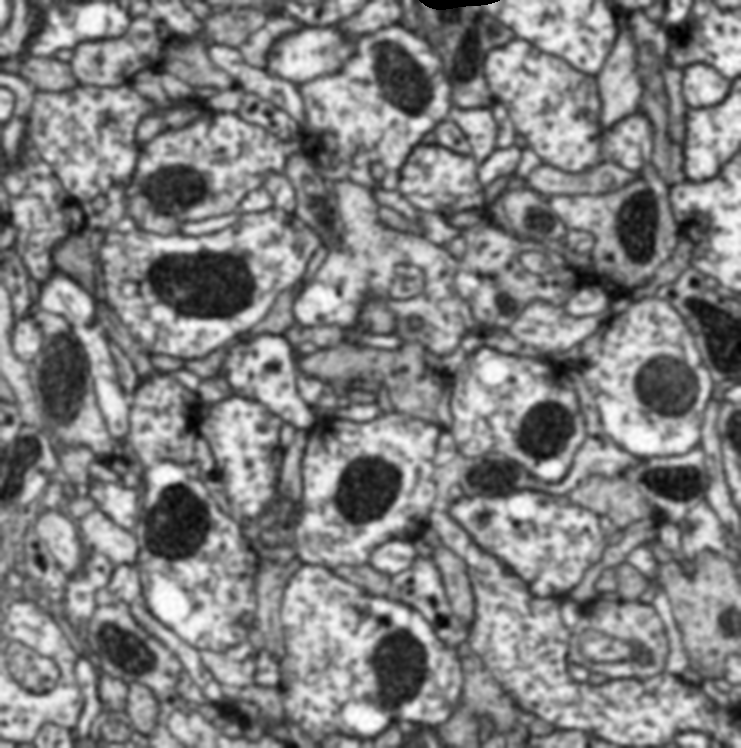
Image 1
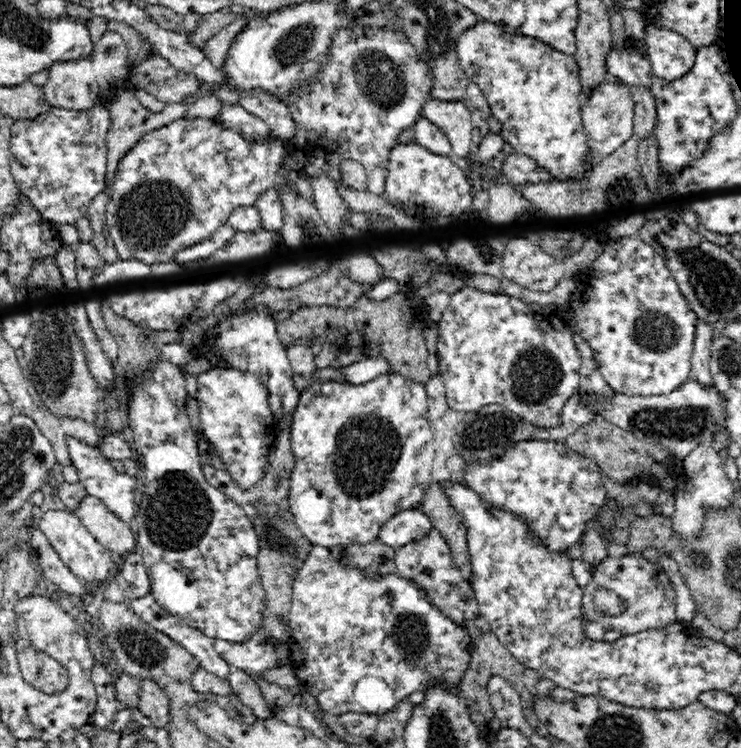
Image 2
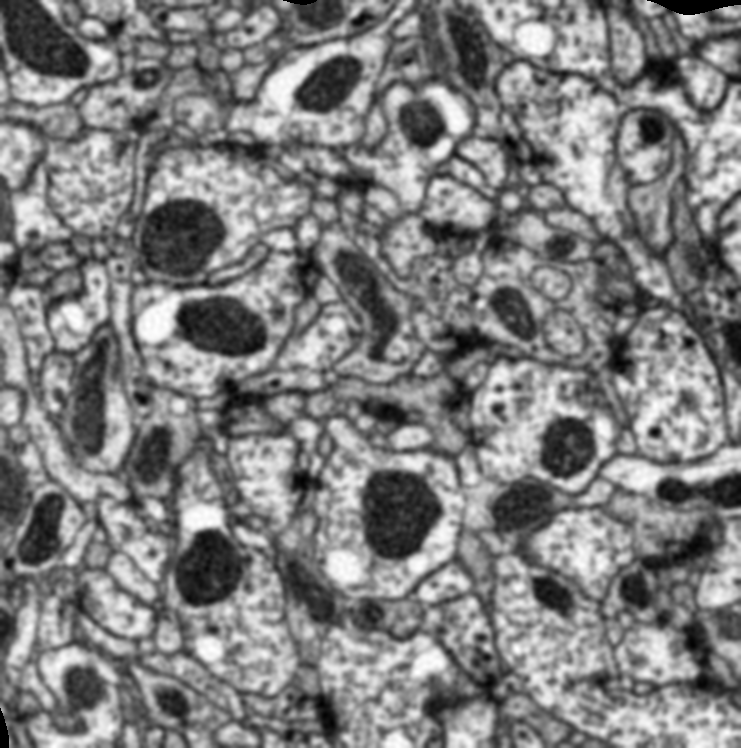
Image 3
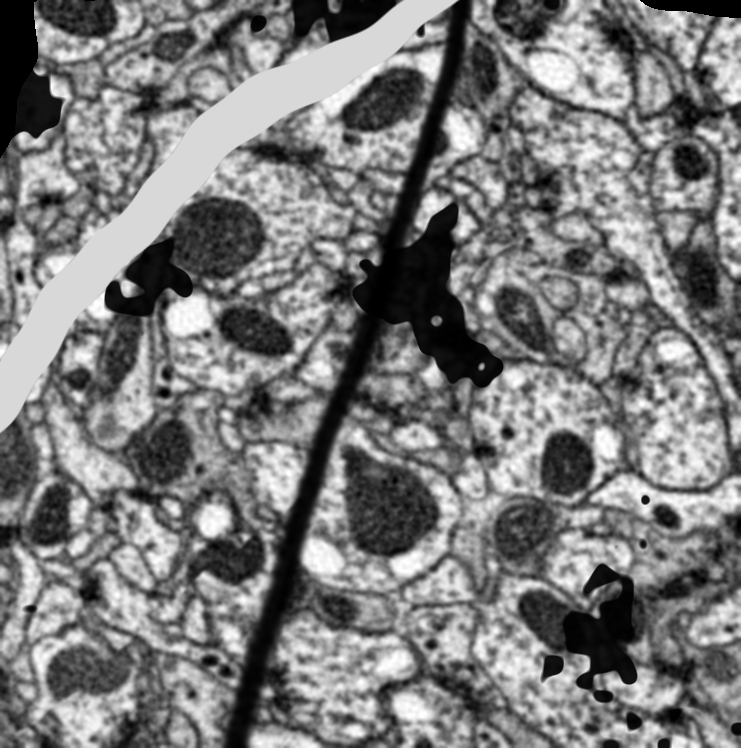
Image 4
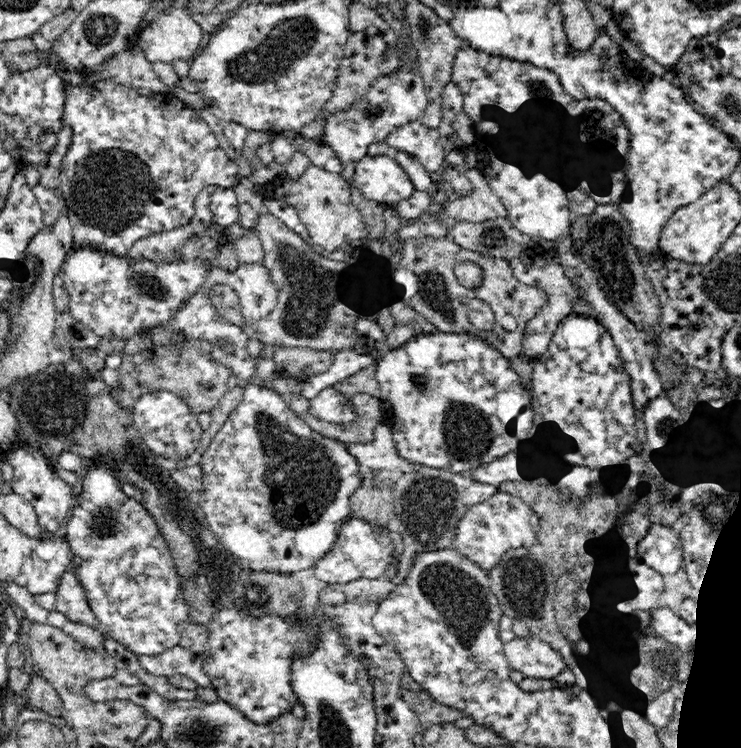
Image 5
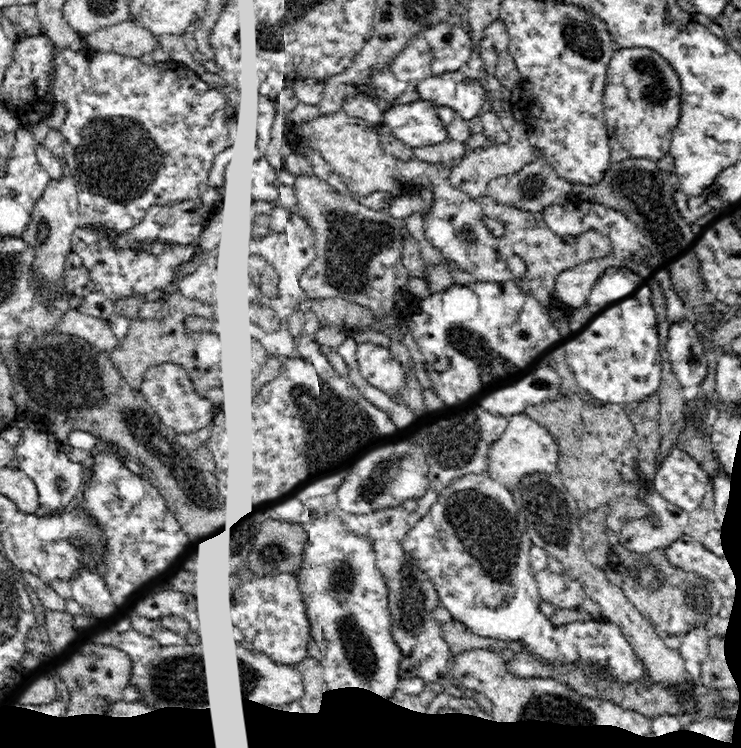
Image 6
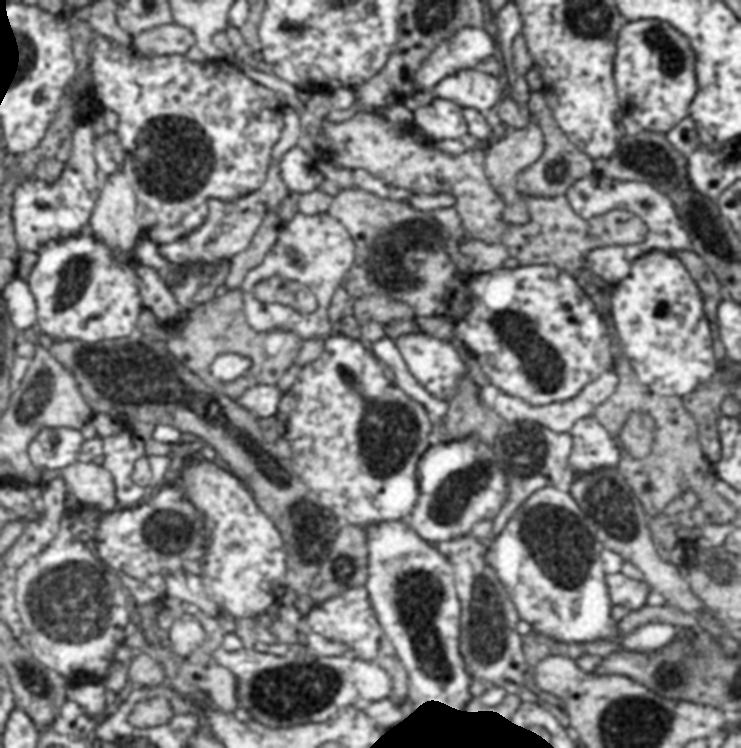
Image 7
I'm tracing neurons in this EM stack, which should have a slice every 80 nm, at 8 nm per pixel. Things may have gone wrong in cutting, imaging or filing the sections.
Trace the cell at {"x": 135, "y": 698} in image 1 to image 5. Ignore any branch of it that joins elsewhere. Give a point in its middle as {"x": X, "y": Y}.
{"x": 41, "y": 693}

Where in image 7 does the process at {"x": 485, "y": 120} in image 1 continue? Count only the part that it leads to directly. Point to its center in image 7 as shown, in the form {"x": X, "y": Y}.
{"x": 469, "y": 88}

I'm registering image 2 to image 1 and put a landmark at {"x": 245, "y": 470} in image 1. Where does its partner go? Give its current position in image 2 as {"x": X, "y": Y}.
{"x": 243, "y": 451}

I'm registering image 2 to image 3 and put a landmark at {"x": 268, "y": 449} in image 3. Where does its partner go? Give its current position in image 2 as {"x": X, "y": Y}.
{"x": 234, "y": 388}

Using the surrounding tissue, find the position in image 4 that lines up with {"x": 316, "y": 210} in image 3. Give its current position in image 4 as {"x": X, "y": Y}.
{"x": 364, "y": 223}

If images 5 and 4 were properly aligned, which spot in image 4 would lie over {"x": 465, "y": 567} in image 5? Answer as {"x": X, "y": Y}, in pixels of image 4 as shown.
{"x": 563, "y": 596}

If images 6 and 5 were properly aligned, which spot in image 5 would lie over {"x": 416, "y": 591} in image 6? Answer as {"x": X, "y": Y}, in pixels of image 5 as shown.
{"x": 389, "y": 664}

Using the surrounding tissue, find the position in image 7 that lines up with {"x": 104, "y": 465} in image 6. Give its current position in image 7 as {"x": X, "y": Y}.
{"x": 186, "y": 454}

